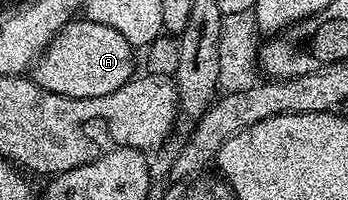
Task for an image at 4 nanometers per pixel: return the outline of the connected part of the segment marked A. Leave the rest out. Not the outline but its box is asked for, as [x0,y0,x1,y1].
[31,18,134,100]

